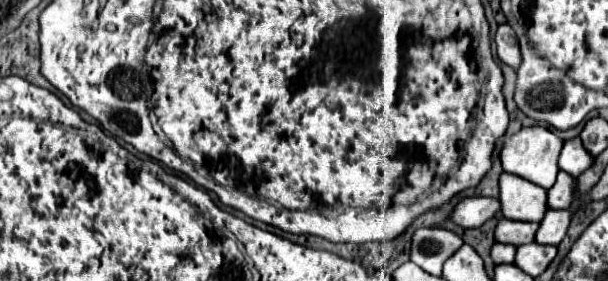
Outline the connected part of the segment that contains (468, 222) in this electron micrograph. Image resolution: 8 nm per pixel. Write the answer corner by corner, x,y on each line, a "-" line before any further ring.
473,196
473,198
463,198
453,208
449,220
461,228
479,228
497,212
499,212
499,200
497,198

